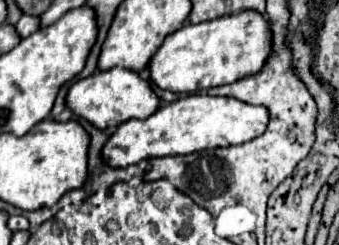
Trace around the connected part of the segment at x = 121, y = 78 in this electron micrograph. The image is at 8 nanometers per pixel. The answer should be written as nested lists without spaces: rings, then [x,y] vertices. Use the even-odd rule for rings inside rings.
[[[116,66],[106,72],[96,70],[92,76],[74,82],[66,94],[66,106],[76,116],[82,116],[96,128],[110,130],[110,128],[116,128],[118,124],[132,120],[132,118],[138,118],[138,120],[148,118],[150,114],[154,114],[158,110],[160,100],[152,92],[150,84],[146,80],[142,80],[136,72]]]

